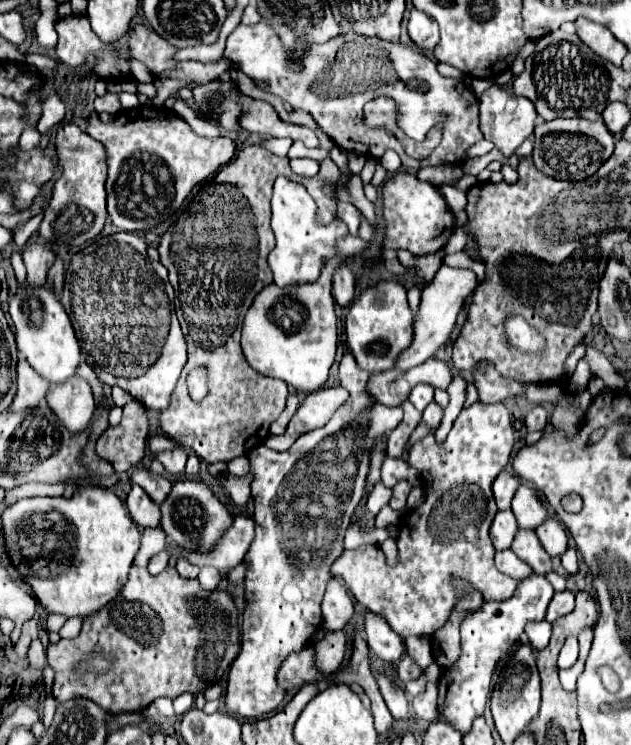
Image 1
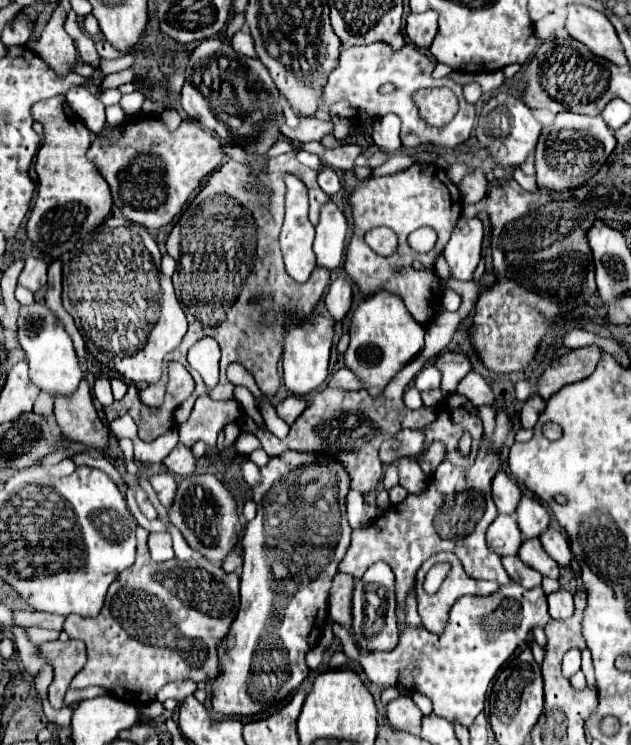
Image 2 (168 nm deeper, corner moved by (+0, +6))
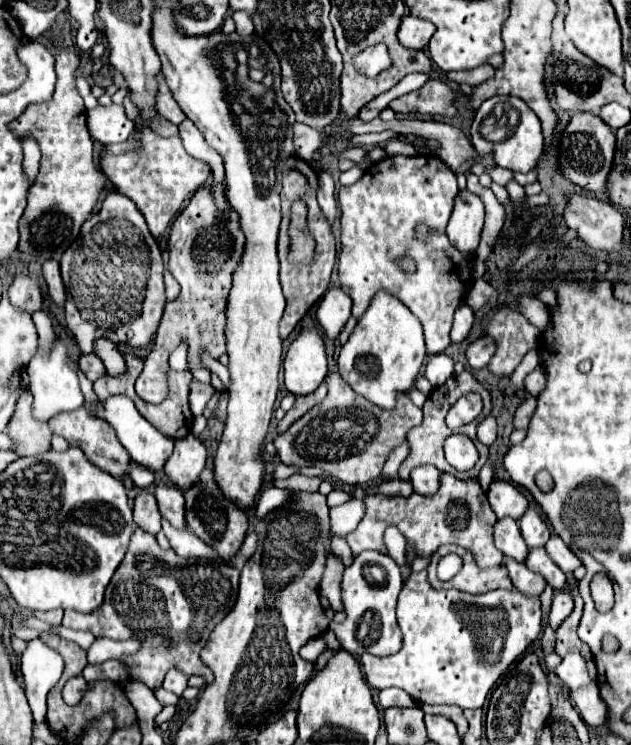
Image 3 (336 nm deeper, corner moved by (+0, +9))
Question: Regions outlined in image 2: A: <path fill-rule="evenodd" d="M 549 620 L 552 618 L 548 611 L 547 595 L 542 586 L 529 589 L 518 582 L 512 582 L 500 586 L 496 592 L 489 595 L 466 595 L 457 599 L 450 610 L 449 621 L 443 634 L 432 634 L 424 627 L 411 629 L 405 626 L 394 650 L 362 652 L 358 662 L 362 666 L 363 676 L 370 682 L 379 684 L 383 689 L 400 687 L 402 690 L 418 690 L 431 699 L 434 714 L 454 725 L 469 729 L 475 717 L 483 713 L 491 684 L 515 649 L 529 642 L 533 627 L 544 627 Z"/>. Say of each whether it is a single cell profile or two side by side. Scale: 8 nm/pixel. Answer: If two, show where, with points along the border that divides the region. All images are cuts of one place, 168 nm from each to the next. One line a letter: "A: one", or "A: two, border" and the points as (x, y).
A: one

